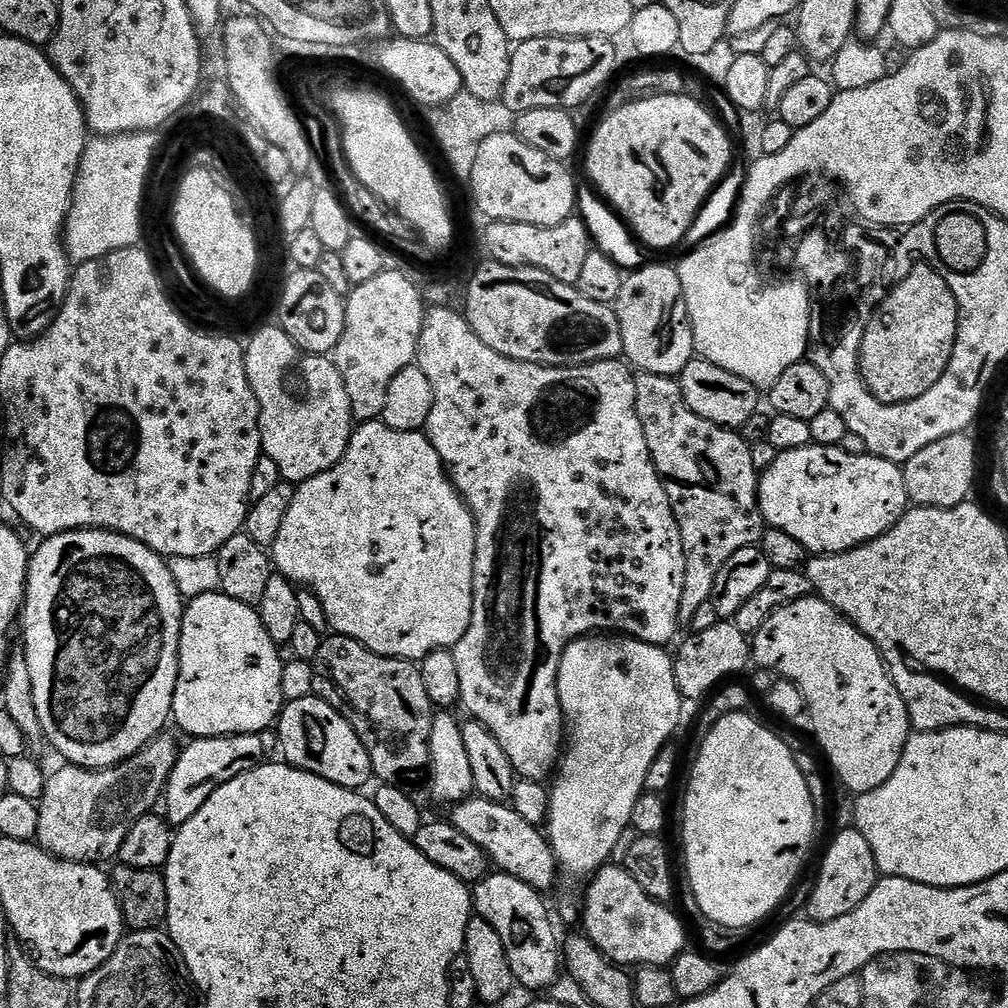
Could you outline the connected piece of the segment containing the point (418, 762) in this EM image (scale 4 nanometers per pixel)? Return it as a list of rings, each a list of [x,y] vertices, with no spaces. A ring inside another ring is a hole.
[[[336,636],[329,644],[327,641],[323,656],[329,674],[344,687],[353,706],[365,712],[369,722],[396,743],[401,766],[420,768],[424,764],[425,767],[432,759],[430,736],[436,712],[424,681],[423,667],[400,656],[383,656],[352,636]]]

